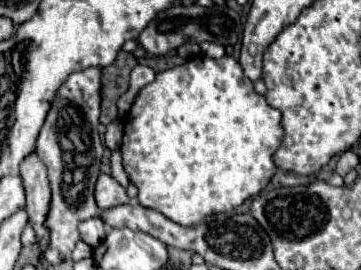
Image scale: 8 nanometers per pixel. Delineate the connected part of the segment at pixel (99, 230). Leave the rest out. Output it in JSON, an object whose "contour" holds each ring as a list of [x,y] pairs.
{"contour":[[[97,216],[89,218],[89,220],[83,220],[79,224],[79,234],[81,234],[83,242],[87,242],[91,248],[95,248],[105,238],[105,222]]]}

